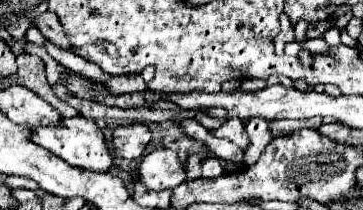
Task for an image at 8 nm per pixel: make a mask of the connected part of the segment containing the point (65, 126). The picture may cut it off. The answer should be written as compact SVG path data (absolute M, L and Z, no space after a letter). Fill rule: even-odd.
M84 116L62 118L62 122L58 122L54 126L36 126L32 130L32 142L38 142L38 146L58 154L70 166L78 166L78 168L86 168L86 170L94 170L94 172L108 172L112 166L112 156L104 142L102 130L96 126L94 120L84 118Z

